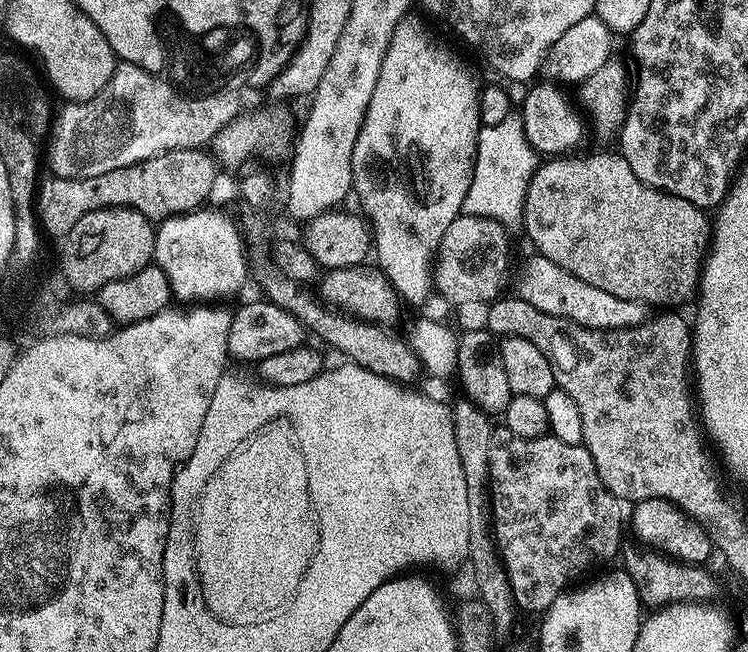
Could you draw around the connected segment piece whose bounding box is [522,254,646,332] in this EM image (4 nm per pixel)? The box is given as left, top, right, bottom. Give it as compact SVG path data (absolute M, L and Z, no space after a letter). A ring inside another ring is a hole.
M539 254L533 255L528 264L528 277L524 280L523 299L530 302L538 310L546 314L554 314L574 322L578 326L597 328L603 332L614 332L617 328L635 328L646 319L645 309L638 302L626 298L614 298L614 294L606 294L606 290L598 290L598 286L590 286L590 282L582 282L574 274L562 270L554 262Z

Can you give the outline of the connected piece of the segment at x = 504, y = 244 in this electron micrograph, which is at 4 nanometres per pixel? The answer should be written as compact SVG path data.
M461 214L446 226L446 234L440 243L440 249L434 255L434 288L440 291L452 304L484 304L501 295L504 275L508 272L508 236L505 225L485 216Z

